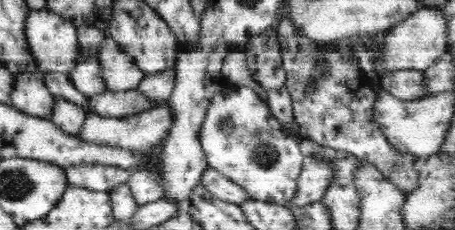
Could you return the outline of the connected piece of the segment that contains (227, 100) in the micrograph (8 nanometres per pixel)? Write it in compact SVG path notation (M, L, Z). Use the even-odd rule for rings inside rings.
M225 82L222 88L215 92L206 108L198 139L202 144L202 151L205 152L208 166L239 185L251 199L288 206L292 196L297 192L297 180L304 161L304 154L299 148L297 138L285 130L270 113L268 102L263 101L250 87Z

